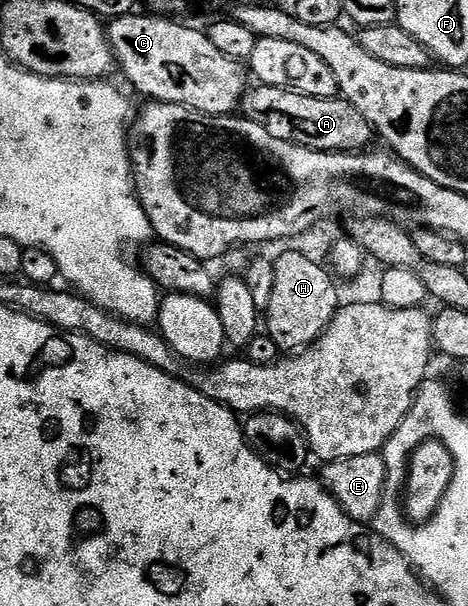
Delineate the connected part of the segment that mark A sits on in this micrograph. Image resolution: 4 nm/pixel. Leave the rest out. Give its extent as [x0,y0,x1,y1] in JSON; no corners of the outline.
[243,85,374,152]

